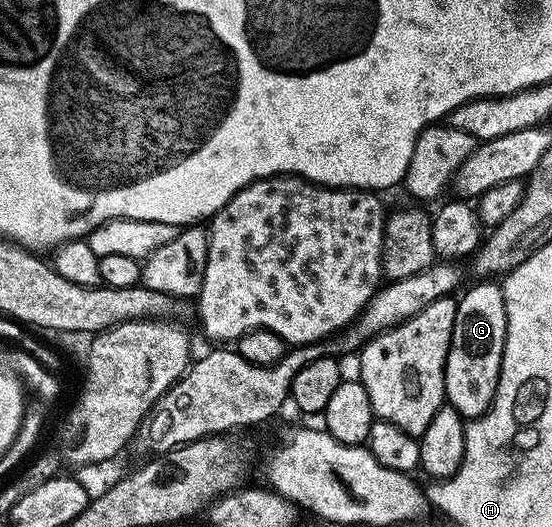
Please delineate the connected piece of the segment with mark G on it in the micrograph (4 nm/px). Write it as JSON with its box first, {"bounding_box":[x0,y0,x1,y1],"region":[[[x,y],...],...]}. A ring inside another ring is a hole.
{"bounding_box":[446,284,508,420],"region":[[[498,284],[474,285],[478,286],[467,289],[458,302],[452,348],[446,361],[446,400],[465,420],[482,418],[494,406],[508,332],[505,289]]]}

